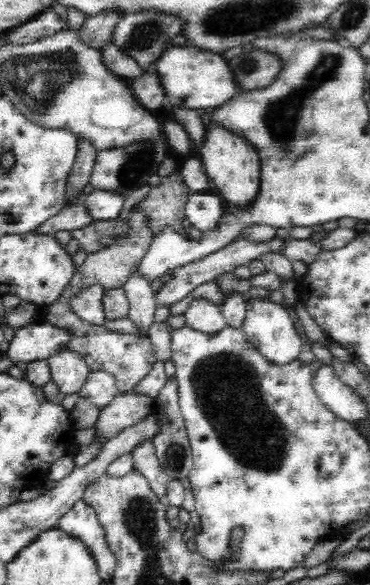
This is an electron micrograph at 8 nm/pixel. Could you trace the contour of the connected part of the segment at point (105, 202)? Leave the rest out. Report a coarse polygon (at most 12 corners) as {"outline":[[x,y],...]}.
{"outline":[[96,190],[83,198],[93,222],[116,219],[125,198]]}

